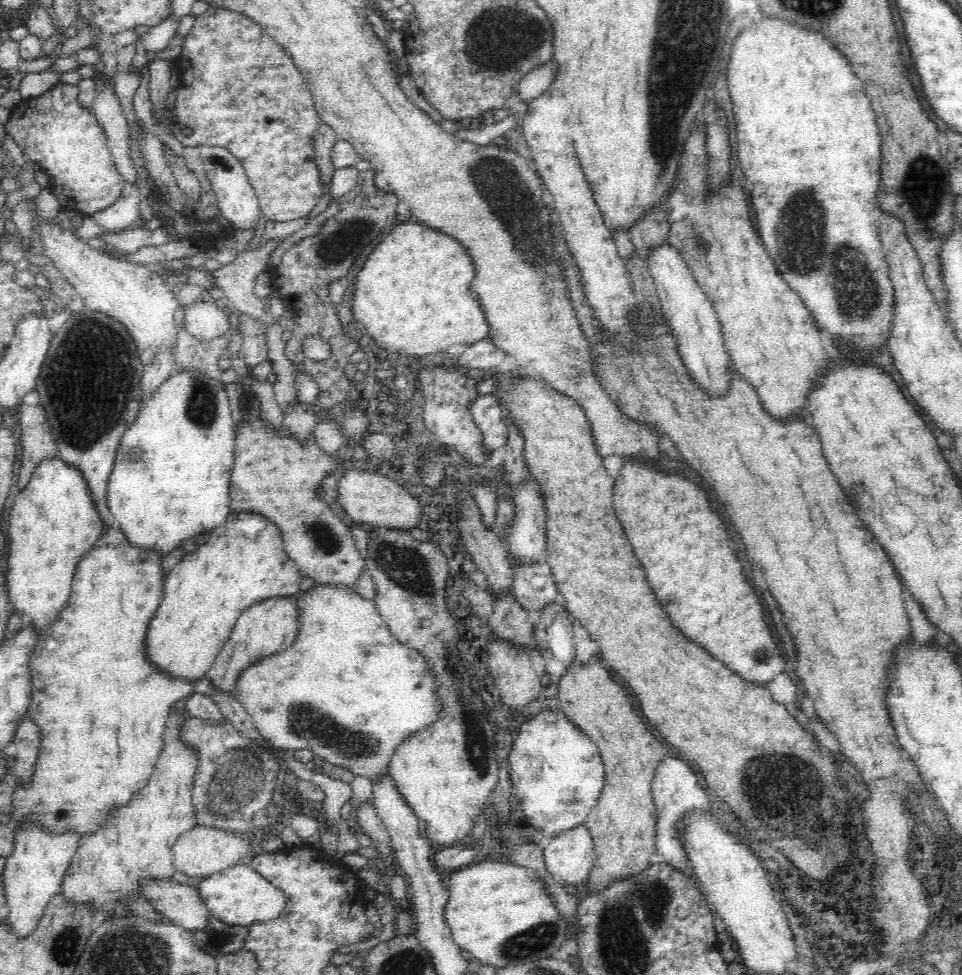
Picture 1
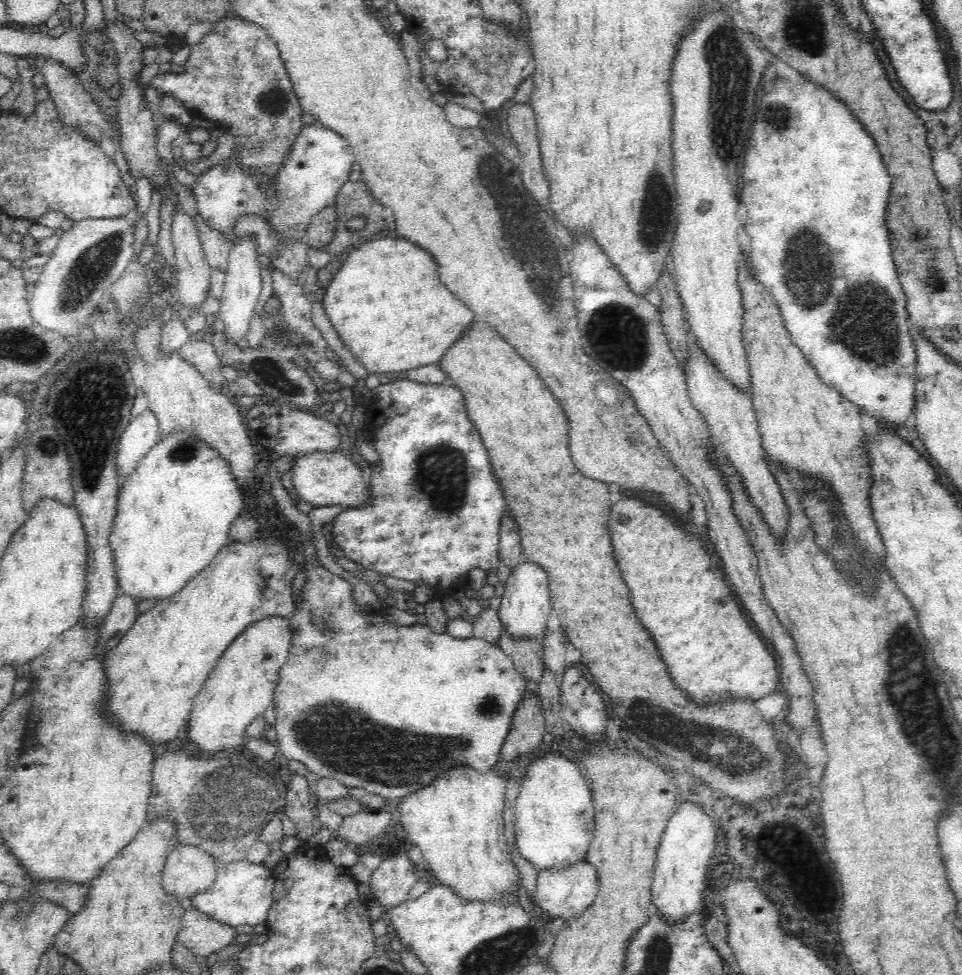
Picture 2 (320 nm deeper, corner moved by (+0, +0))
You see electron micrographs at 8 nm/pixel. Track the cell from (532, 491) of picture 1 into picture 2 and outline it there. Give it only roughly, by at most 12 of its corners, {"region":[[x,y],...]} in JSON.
{"region":[[511,568],[500,622],[514,637],[541,640],[552,610],[546,572]]}

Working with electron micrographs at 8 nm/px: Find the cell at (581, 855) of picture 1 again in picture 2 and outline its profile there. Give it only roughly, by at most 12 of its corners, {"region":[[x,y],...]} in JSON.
{"region":[[585,859],[537,869],[535,903],[550,919],[578,916],[596,896]]}

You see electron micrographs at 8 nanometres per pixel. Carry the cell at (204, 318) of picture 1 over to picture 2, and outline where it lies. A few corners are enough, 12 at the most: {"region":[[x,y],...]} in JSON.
{"region":[[189,338],[178,351],[212,388],[224,390],[220,354],[210,341]]}

